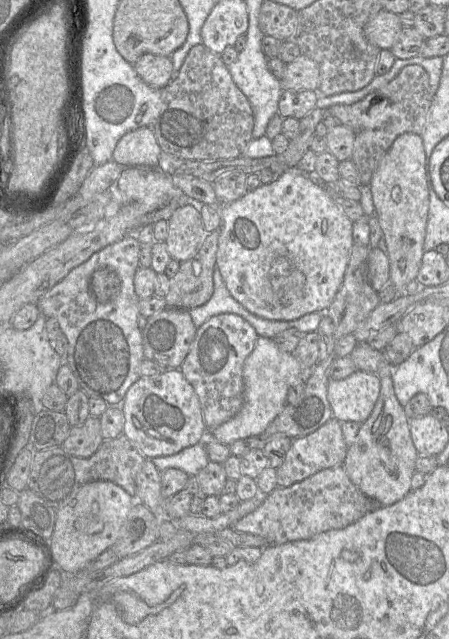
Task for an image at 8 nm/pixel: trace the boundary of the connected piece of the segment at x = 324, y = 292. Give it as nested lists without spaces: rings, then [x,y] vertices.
[[[298,168],[288,169],[271,183],[260,185],[253,191],[247,191],[241,198],[228,203],[221,204],[215,194],[213,184],[194,176],[173,177],[174,185],[189,198],[205,205],[219,206],[221,215],[220,236],[216,256],[216,267],[220,271],[226,287],[232,297],[238,301],[250,313],[273,321],[293,321],[310,313],[325,313],[333,302],[340,289],[346,268],[351,255],[353,242],[353,222],[342,212],[327,193],[325,182],[318,182],[315,174],[306,174]]]

